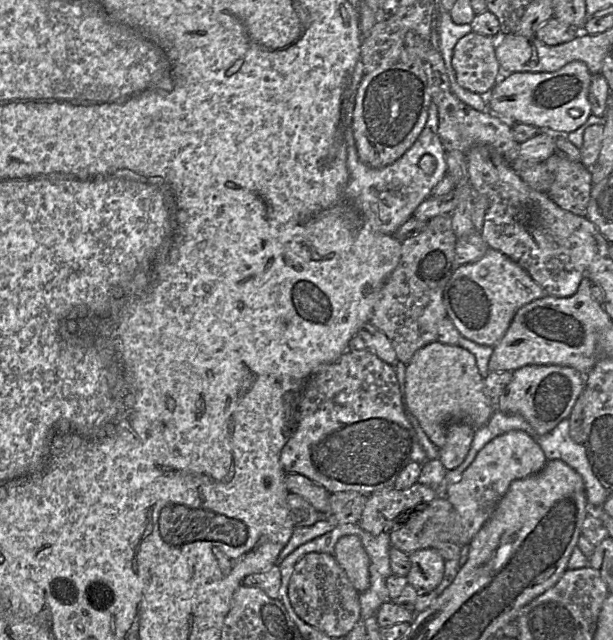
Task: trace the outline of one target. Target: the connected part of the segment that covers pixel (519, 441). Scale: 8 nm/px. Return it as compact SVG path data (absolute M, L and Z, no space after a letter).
M523 430L505 433L484 446L462 478L444 491L444 496L454 507L461 522L460 546L469 545L514 480L539 473L547 461L536 436Z

